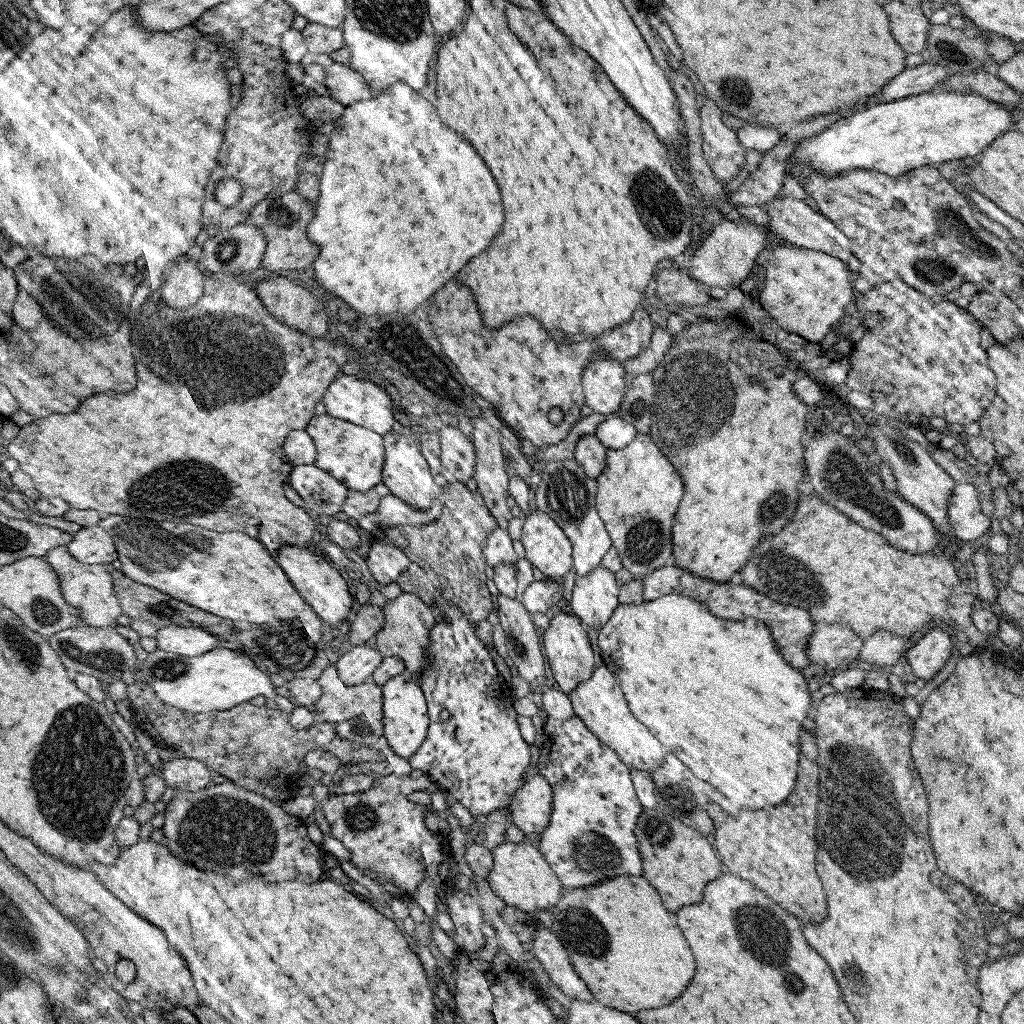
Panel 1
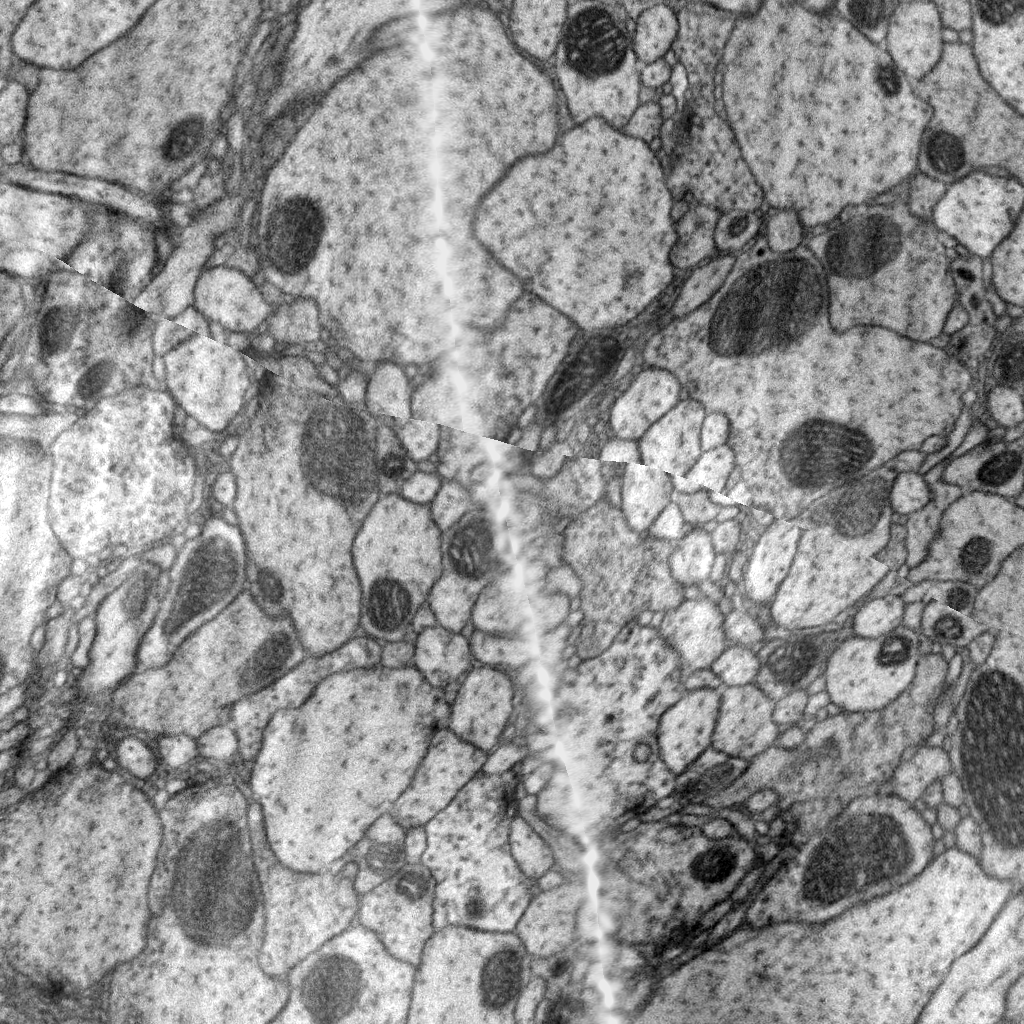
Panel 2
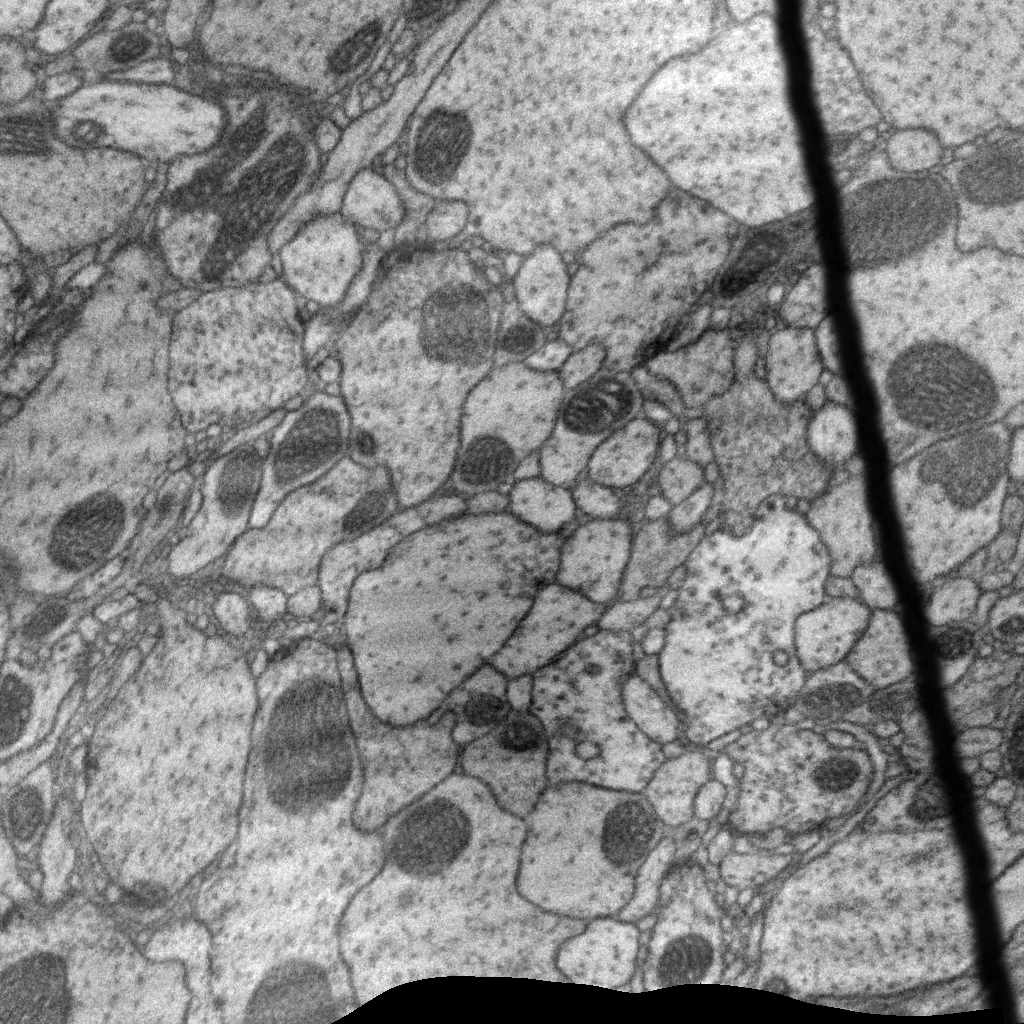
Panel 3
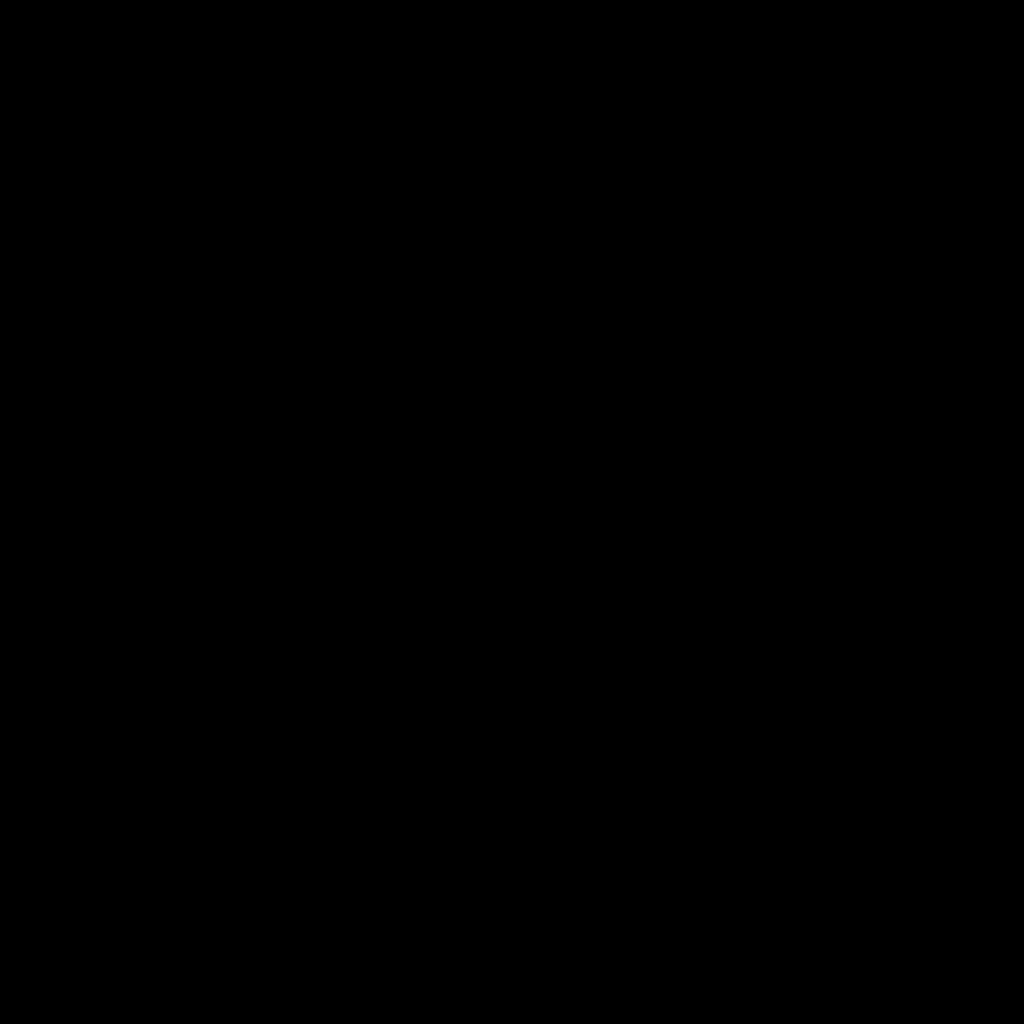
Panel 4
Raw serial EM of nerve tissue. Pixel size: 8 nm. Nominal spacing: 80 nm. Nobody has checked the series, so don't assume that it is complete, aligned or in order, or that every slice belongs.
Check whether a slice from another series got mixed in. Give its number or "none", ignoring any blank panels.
none

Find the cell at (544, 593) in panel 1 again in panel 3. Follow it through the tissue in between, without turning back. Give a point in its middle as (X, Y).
(597, 502)

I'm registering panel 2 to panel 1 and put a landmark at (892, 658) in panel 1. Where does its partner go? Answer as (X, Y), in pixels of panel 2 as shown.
(175, 763)

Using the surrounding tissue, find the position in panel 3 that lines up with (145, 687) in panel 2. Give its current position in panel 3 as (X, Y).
(248, 551)

